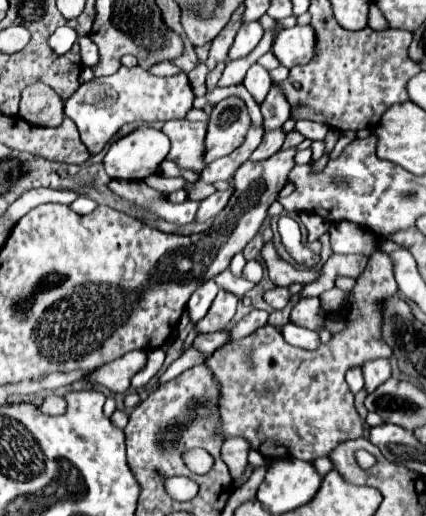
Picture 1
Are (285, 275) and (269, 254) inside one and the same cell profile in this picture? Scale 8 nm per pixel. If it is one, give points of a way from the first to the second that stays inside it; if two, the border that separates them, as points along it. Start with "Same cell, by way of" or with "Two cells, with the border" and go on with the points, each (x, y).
Same cell, by way of (276, 267)

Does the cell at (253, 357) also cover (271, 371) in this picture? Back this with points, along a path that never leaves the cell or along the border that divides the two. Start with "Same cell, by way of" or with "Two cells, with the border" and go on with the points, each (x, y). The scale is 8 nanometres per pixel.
Same cell, by way of (264, 367)

